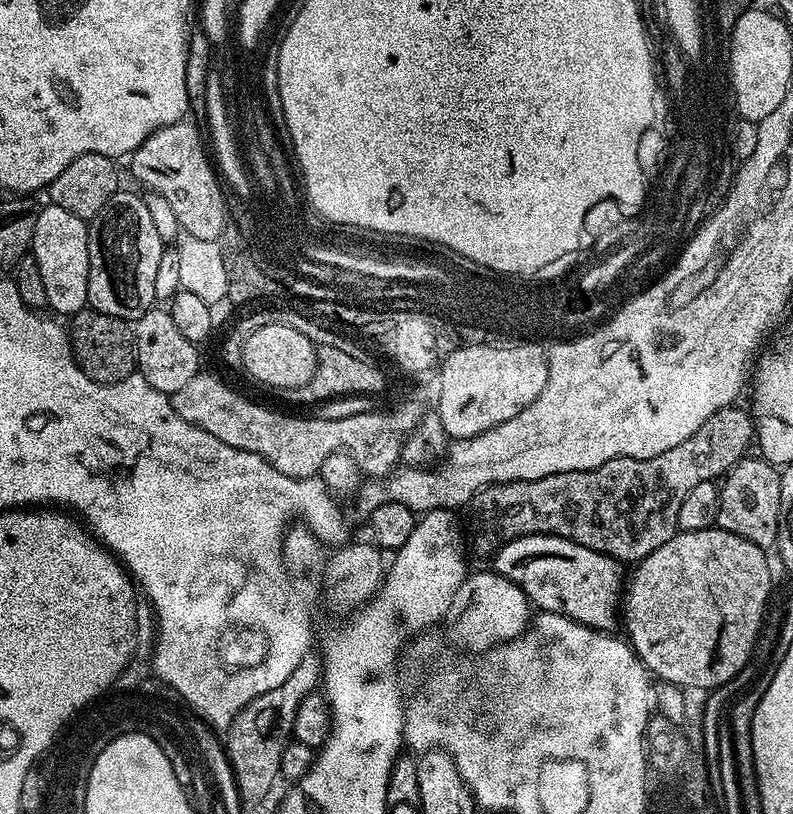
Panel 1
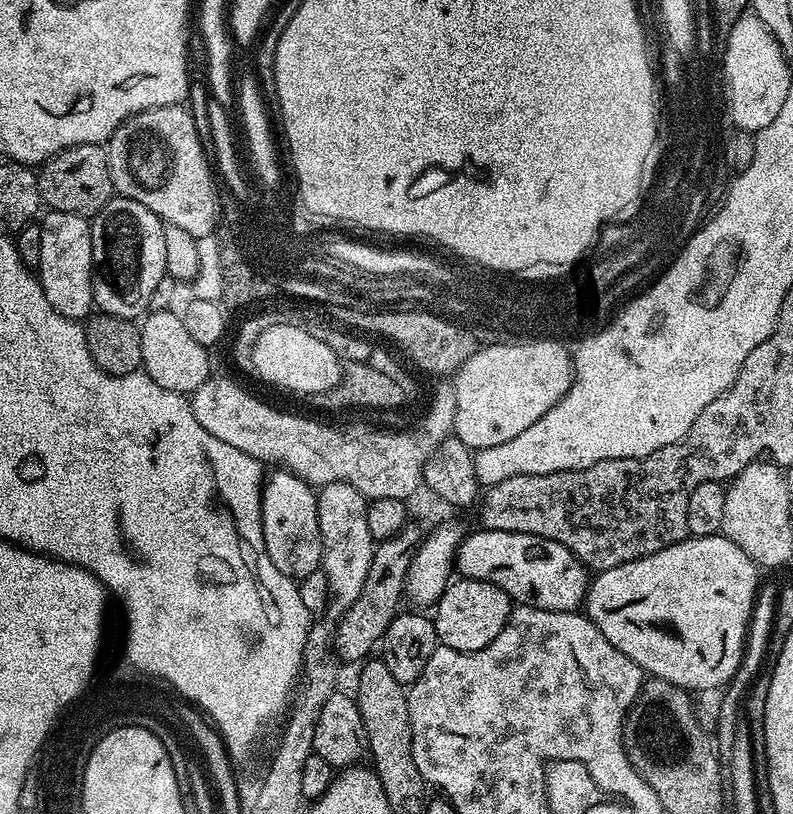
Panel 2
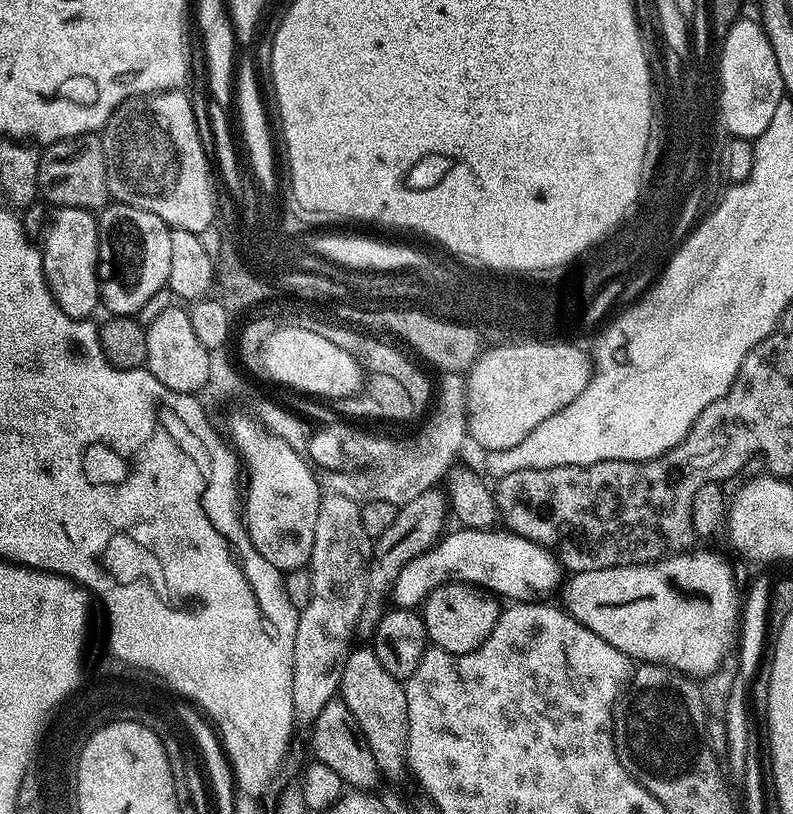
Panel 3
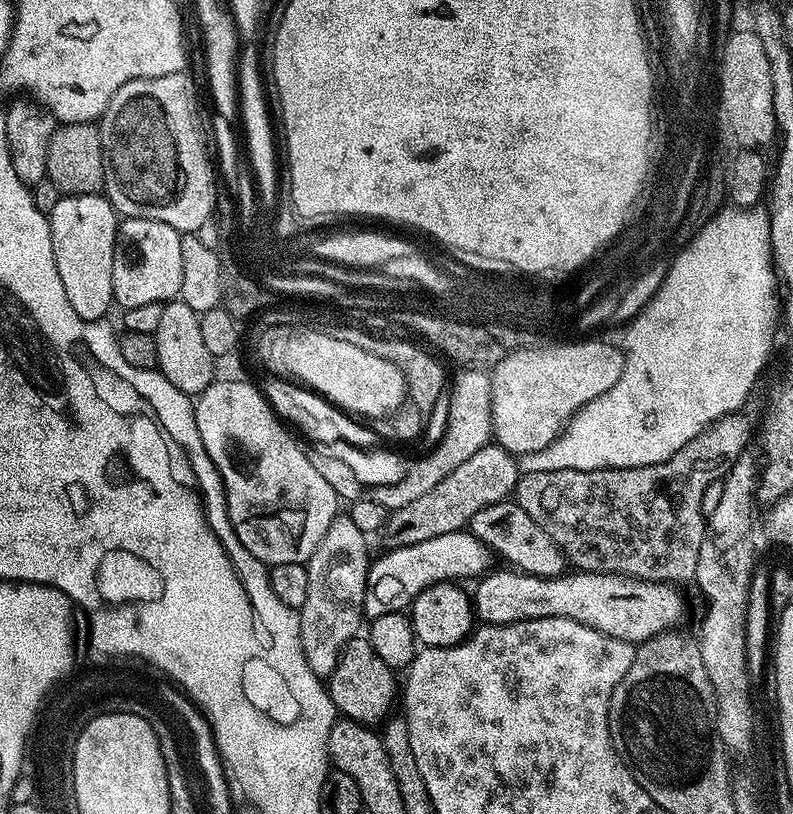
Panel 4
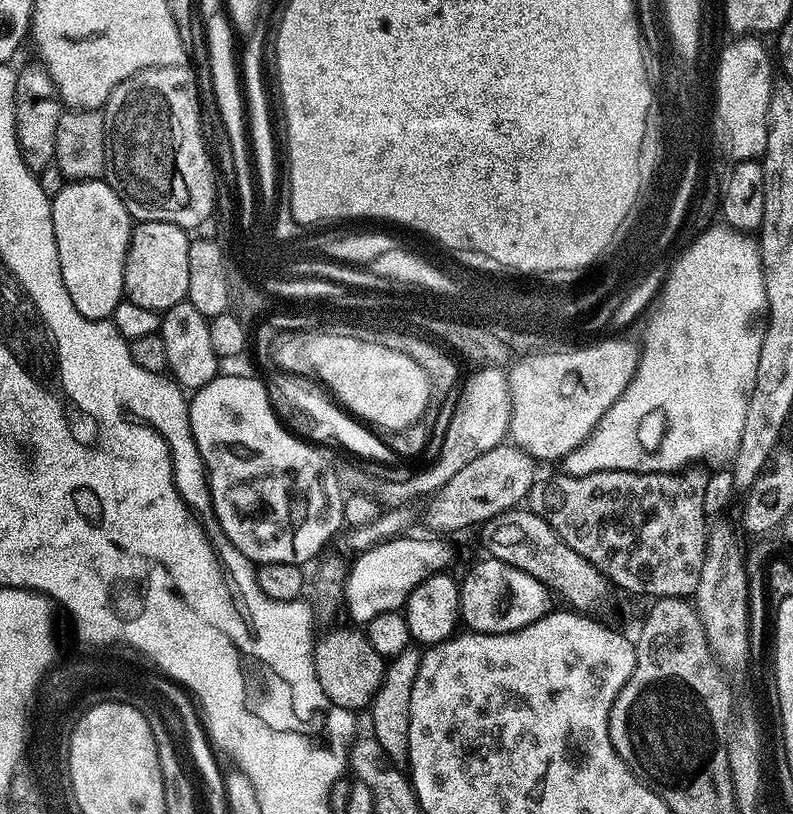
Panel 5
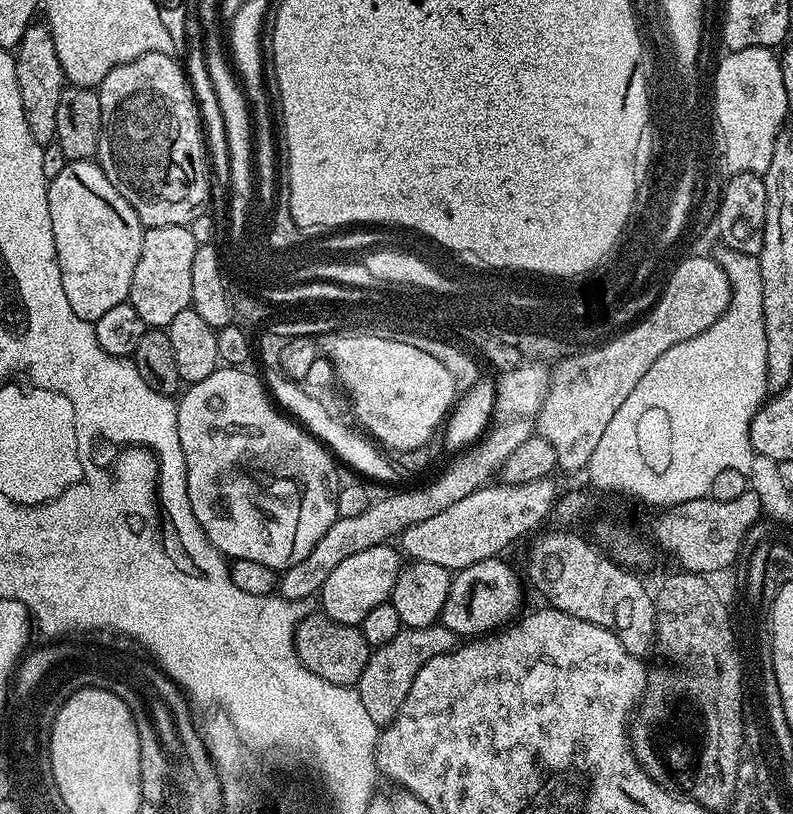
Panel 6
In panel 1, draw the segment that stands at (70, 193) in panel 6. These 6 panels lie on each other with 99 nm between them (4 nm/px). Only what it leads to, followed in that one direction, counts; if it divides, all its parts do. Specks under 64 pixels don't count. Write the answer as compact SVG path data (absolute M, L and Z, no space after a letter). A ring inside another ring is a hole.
M49 203L47 207L41 207L36 213L30 253L37 260L38 269L41 270L42 283L48 299L47 307L57 317L71 318L84 311L88 304L88 224L82 218L70 214L70 210L62 210L62 206Z

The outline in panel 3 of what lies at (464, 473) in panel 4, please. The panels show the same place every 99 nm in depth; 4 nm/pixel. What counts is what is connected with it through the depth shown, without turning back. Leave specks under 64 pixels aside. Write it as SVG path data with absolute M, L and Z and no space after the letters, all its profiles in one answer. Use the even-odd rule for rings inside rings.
M436 486L419 494L413 501L397 507L394 523L386 530L386 534L379 536L372 545L372 560L368 564L368 600L364 604L362 617L365 625L368 623L368 626L375 626L380 621L386 611L384 600L386 604L402 566L406 566L406 562L420 556L441 539L447 520L450 520L449 499Z

